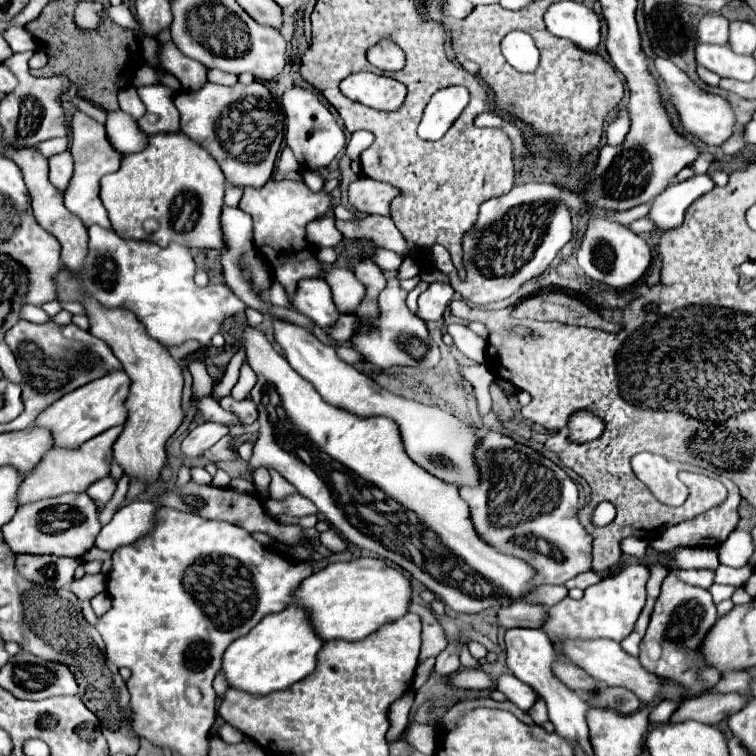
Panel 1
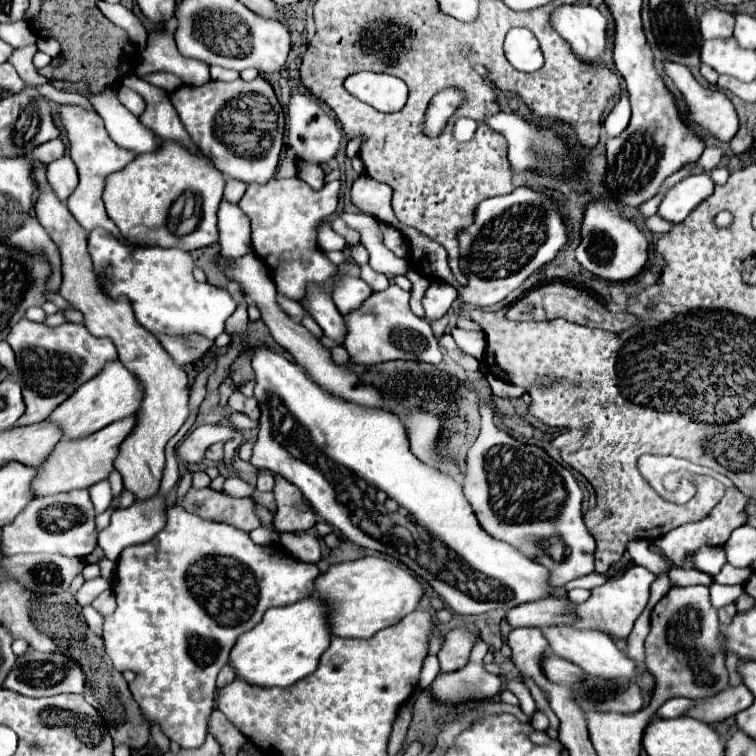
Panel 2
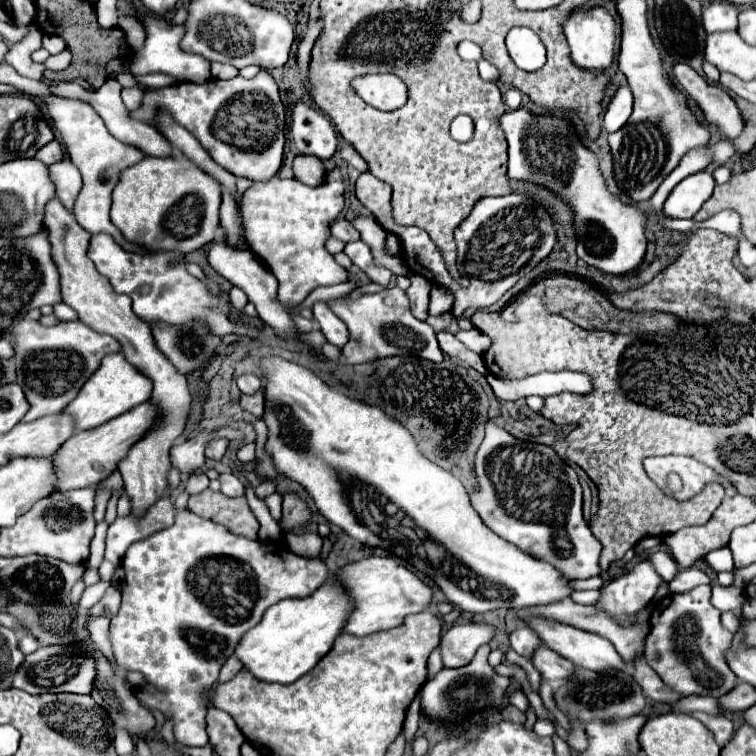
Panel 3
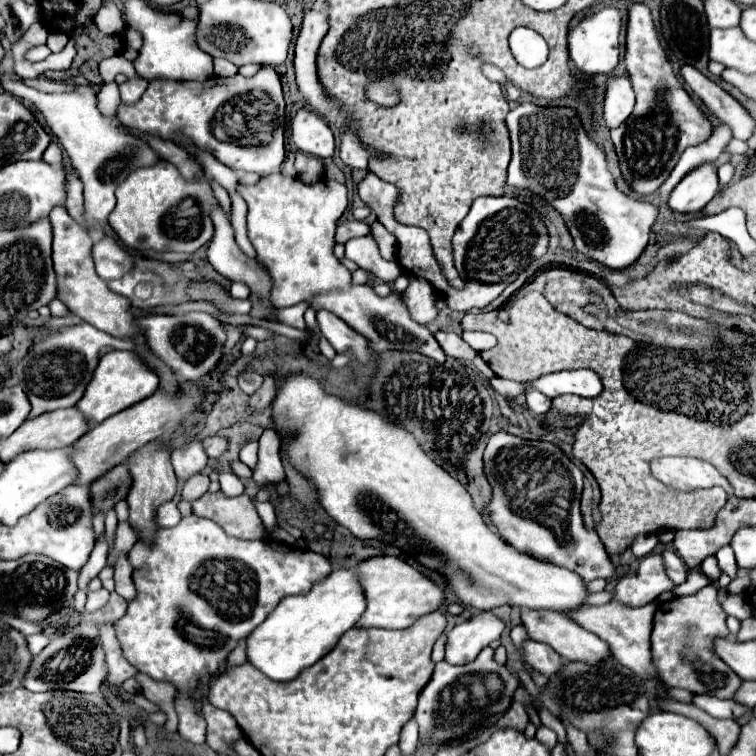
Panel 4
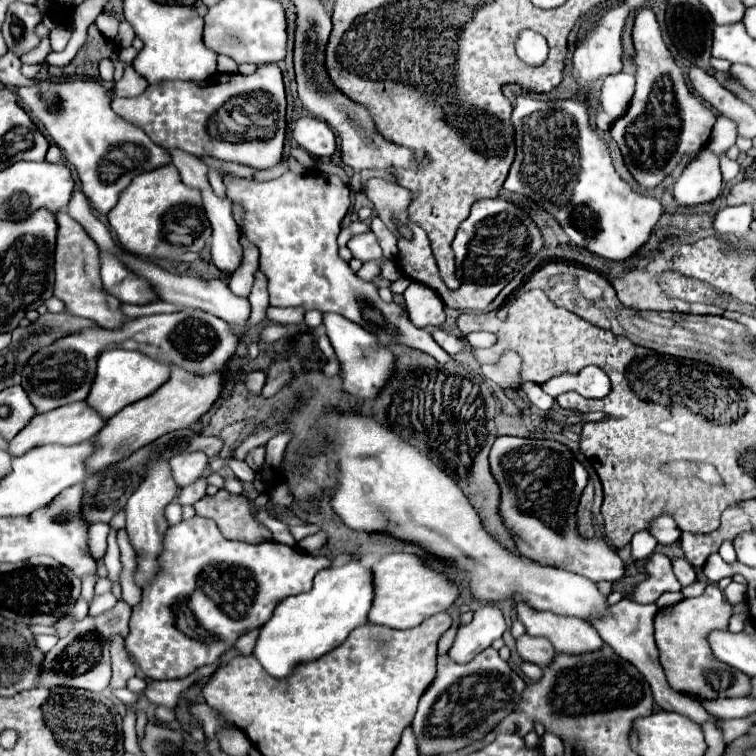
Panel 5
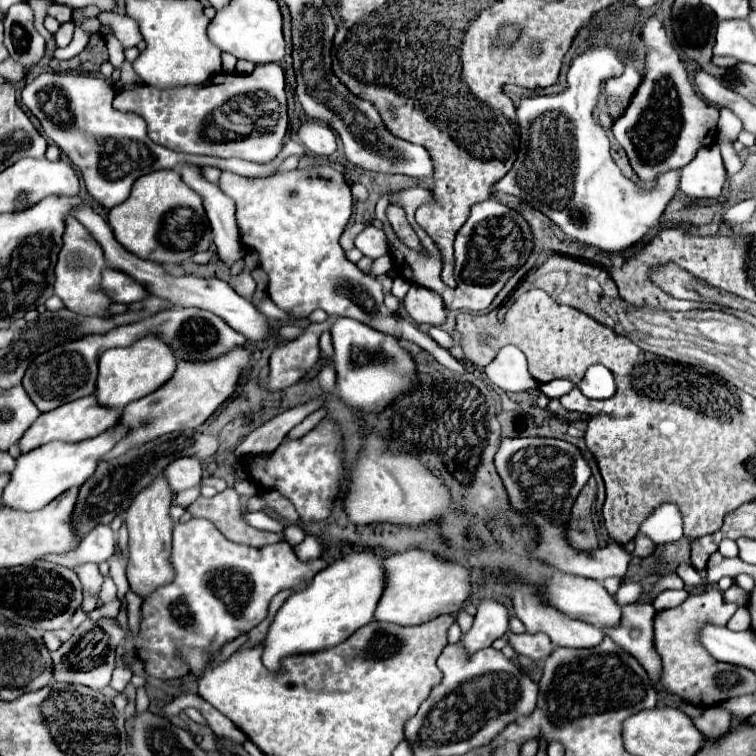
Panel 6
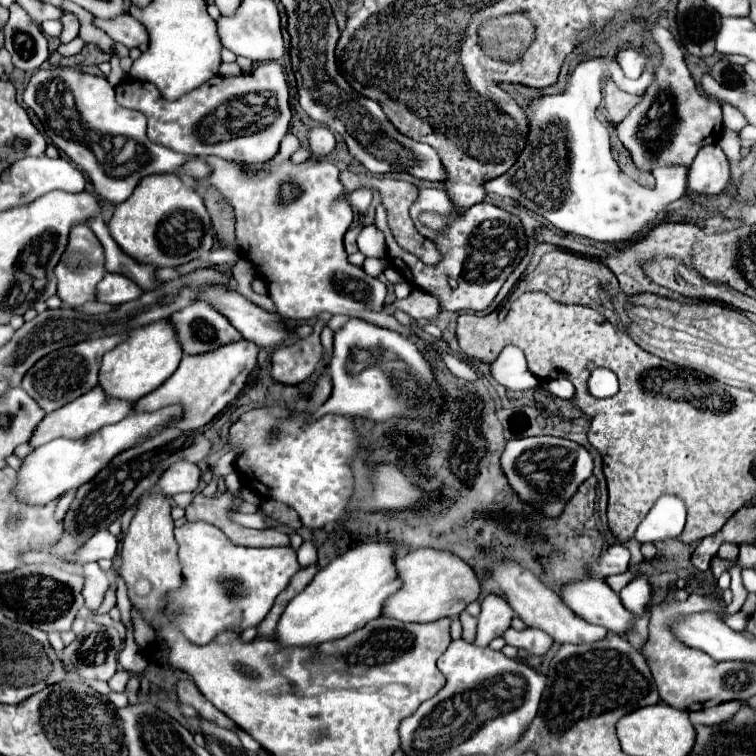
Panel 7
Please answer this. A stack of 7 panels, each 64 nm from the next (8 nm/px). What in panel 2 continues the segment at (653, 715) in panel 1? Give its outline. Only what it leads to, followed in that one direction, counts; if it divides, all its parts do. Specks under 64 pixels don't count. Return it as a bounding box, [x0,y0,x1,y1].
[656,698,694,718]

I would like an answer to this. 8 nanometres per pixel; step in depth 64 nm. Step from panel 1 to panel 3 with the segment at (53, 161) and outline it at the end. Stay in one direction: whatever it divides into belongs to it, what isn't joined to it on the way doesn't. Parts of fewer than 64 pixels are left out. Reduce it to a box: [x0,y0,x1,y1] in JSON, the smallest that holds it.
[48,158,82,210]

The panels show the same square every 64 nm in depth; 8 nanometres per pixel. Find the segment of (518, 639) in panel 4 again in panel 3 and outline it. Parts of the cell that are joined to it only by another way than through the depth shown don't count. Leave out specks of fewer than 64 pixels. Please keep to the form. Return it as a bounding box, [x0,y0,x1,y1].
[510,626,544,658]

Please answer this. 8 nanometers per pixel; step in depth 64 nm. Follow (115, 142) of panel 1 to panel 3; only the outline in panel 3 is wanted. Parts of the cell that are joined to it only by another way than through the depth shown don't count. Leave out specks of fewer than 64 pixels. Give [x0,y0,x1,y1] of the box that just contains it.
[50,80,174,156]

